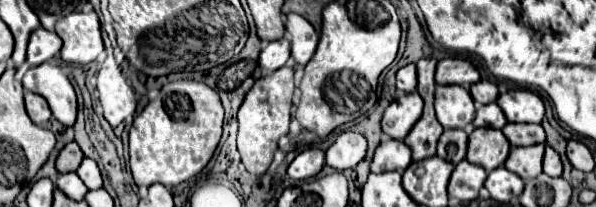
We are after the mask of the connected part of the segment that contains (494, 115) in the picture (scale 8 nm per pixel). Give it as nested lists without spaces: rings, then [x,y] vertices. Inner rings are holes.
[[[496,103],[490,105],[480,105],[474,117],[474,127],[492,127],[492,129],[502,129],[508,121],[502,113],[502,109]]]

